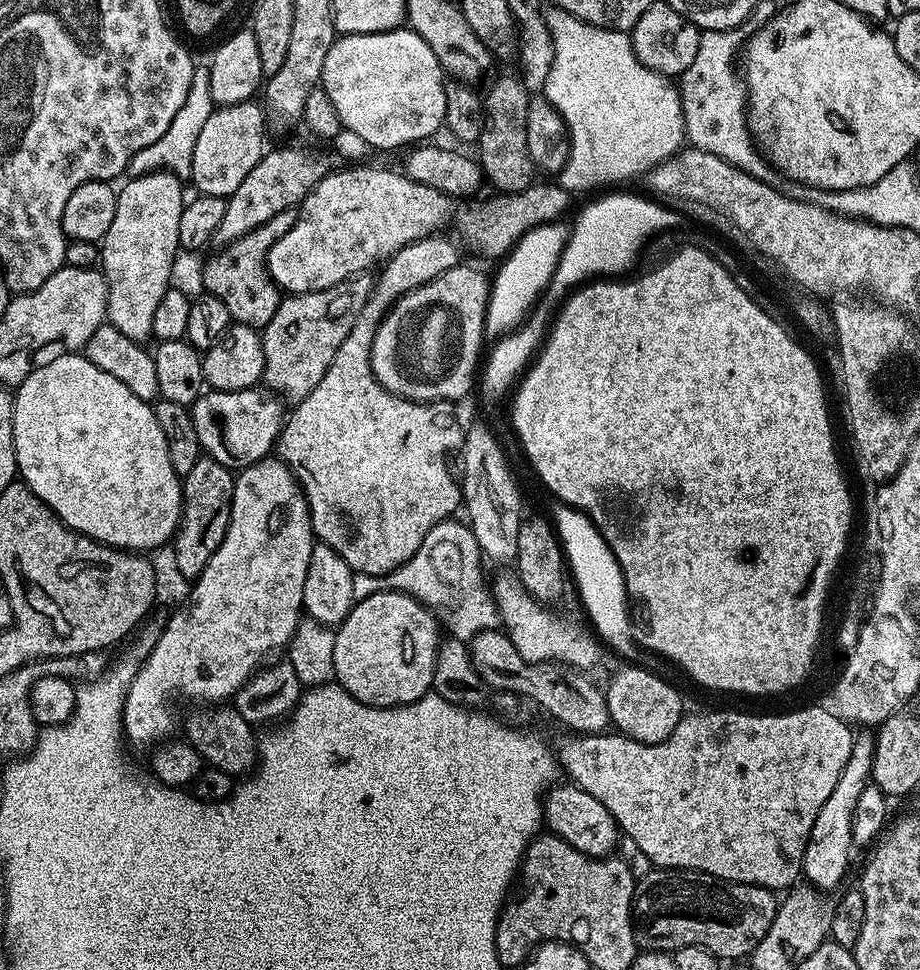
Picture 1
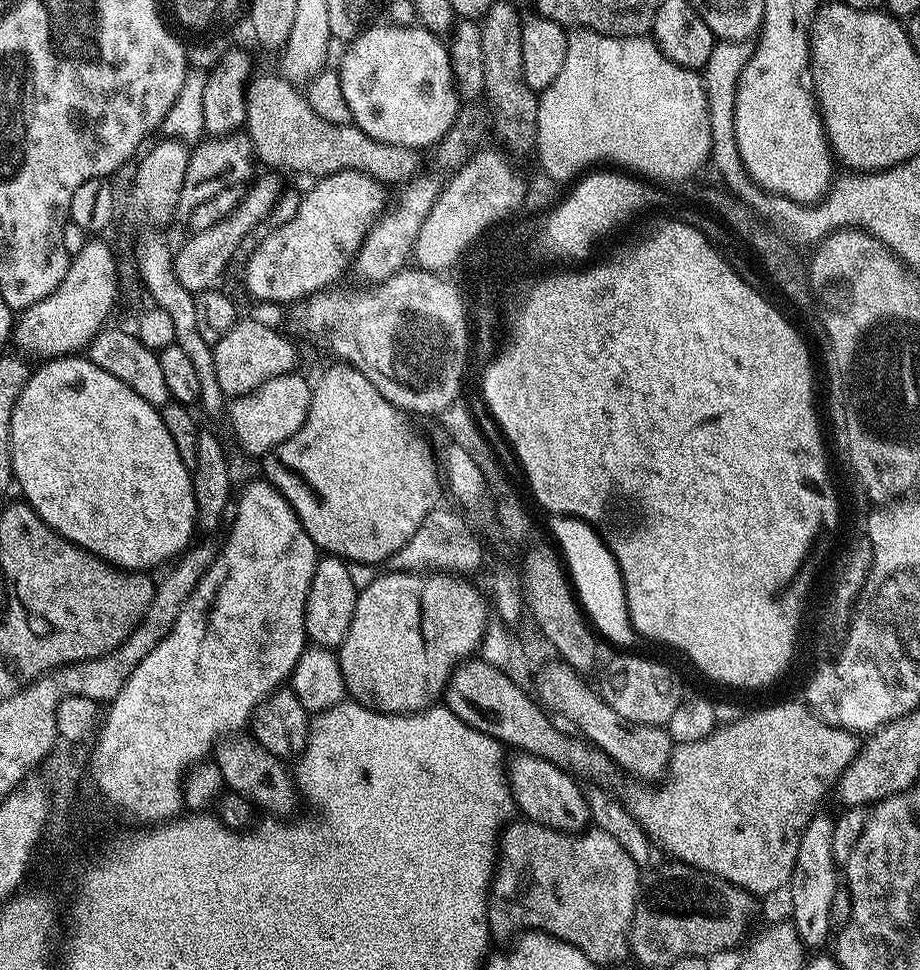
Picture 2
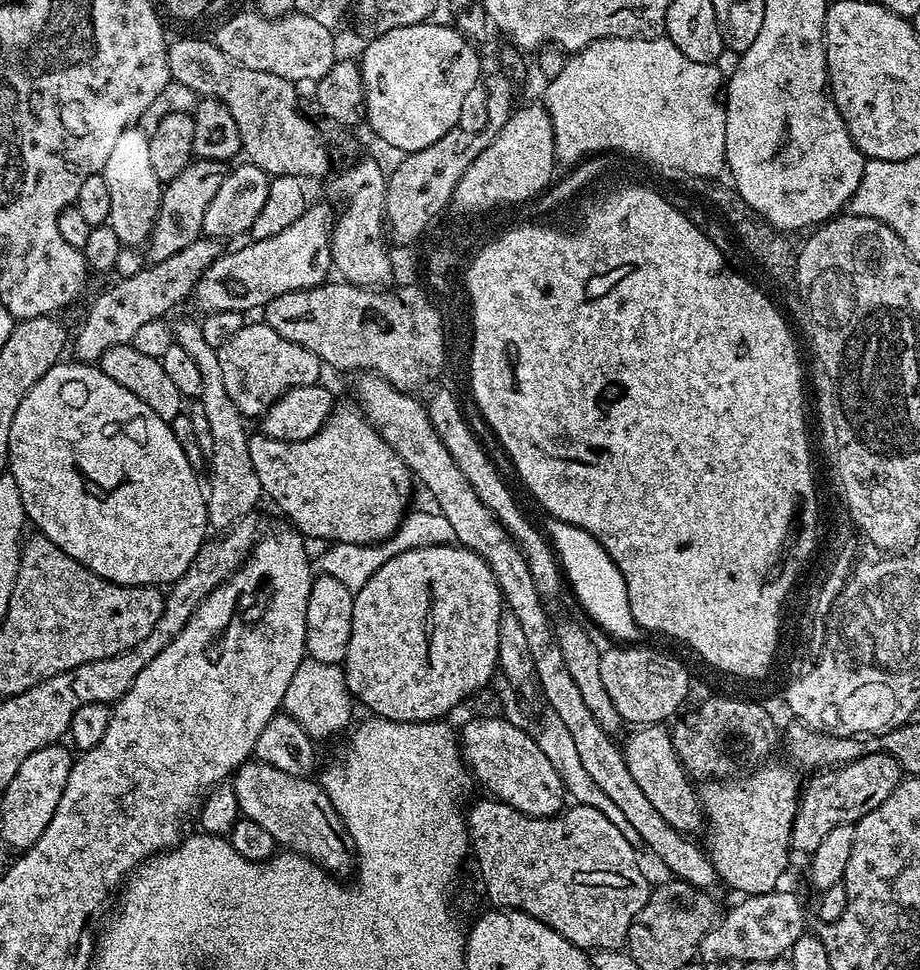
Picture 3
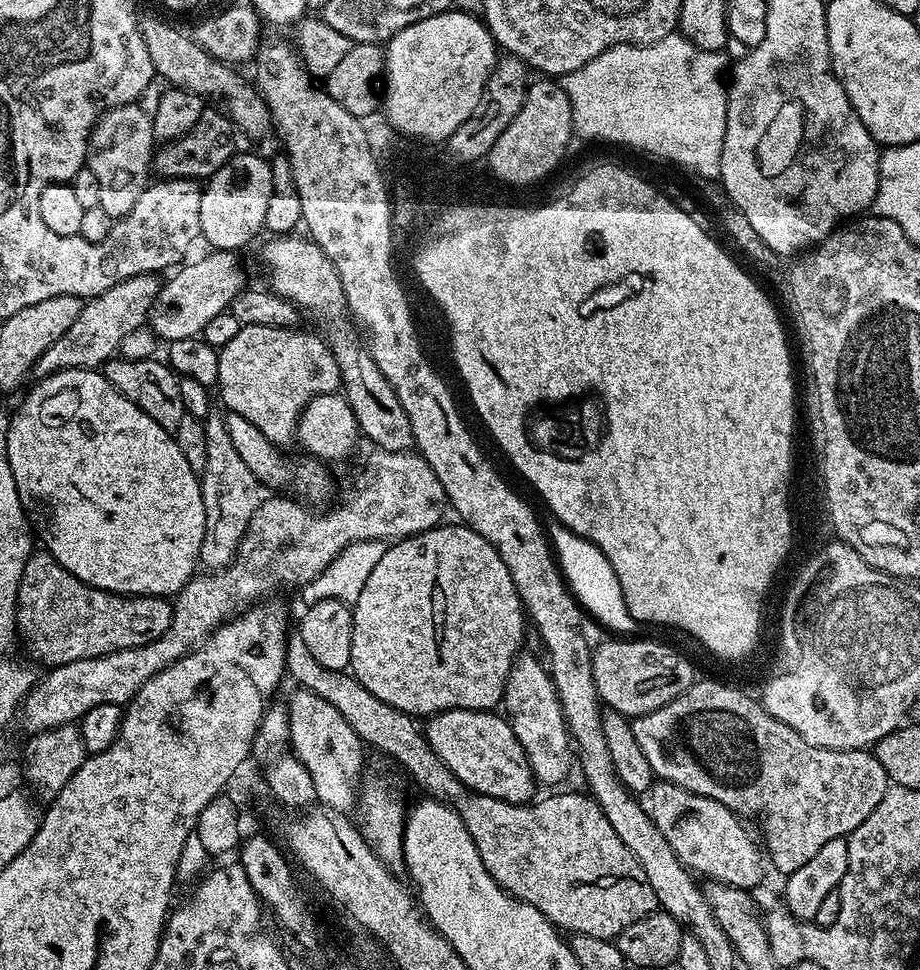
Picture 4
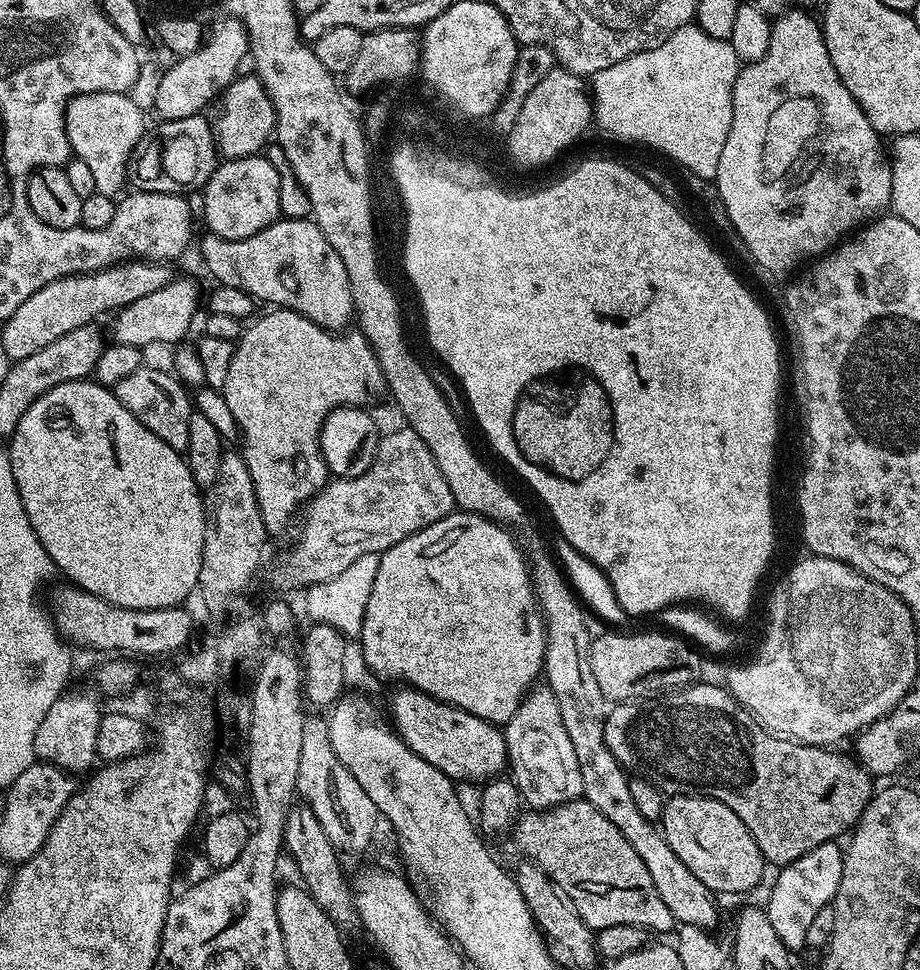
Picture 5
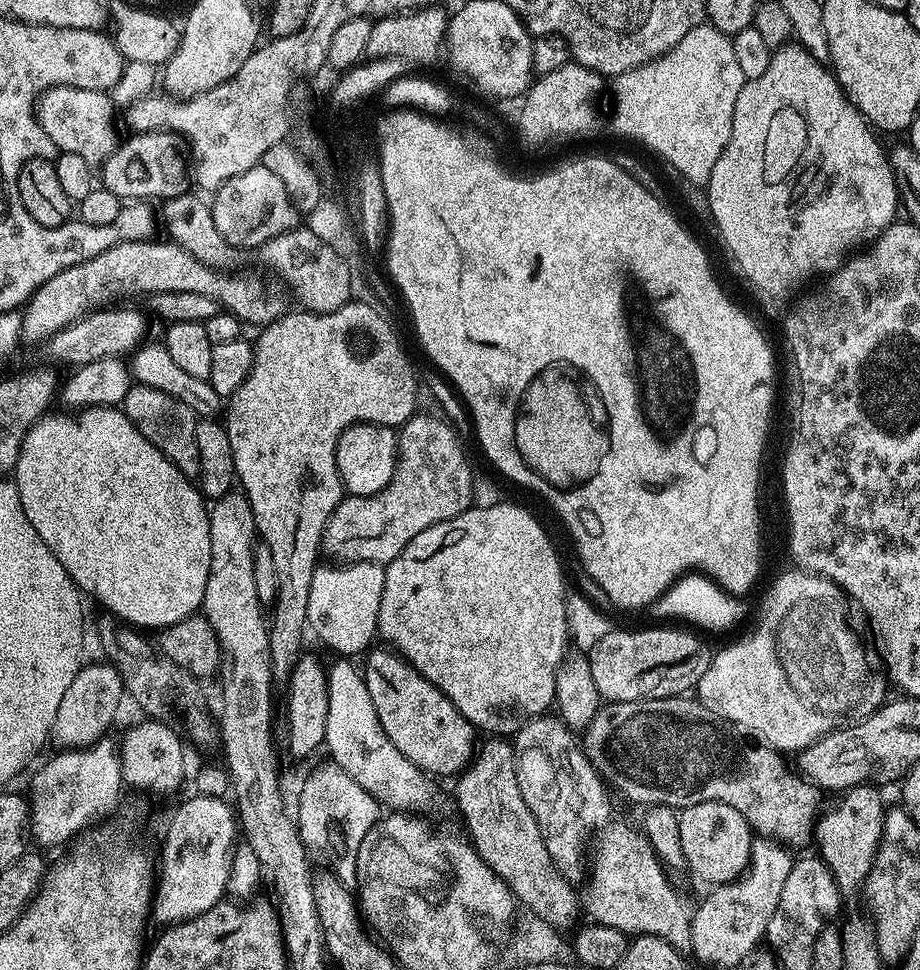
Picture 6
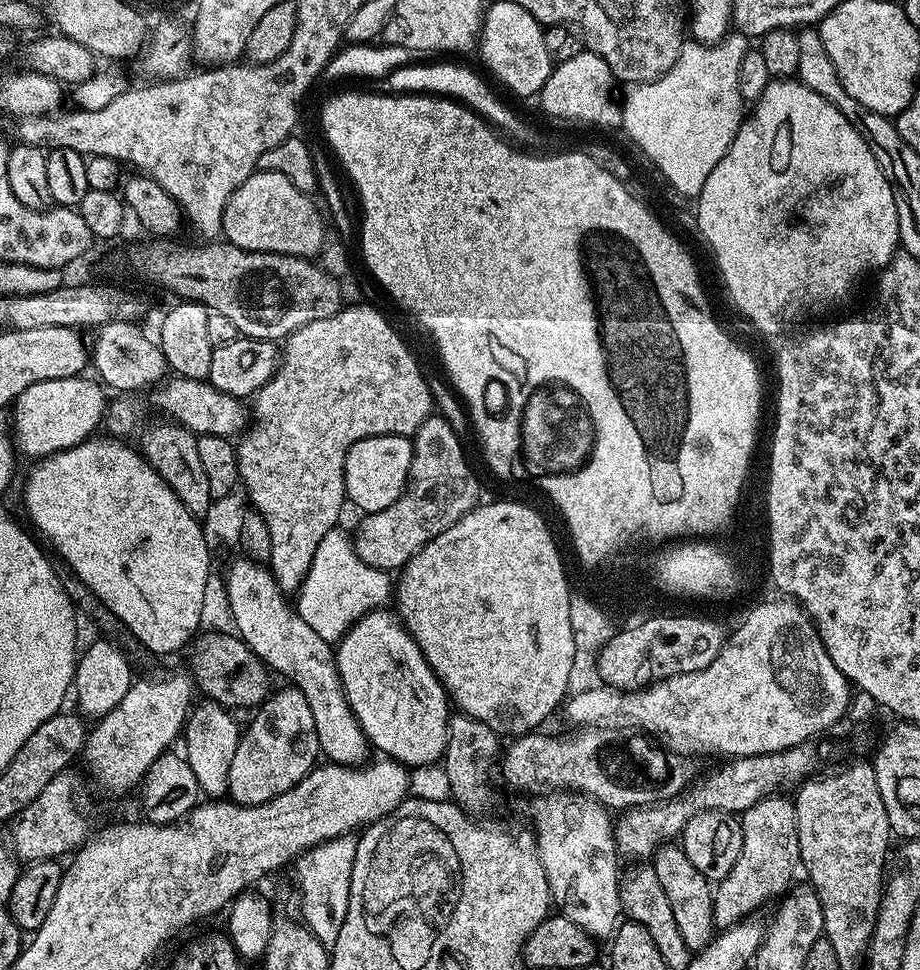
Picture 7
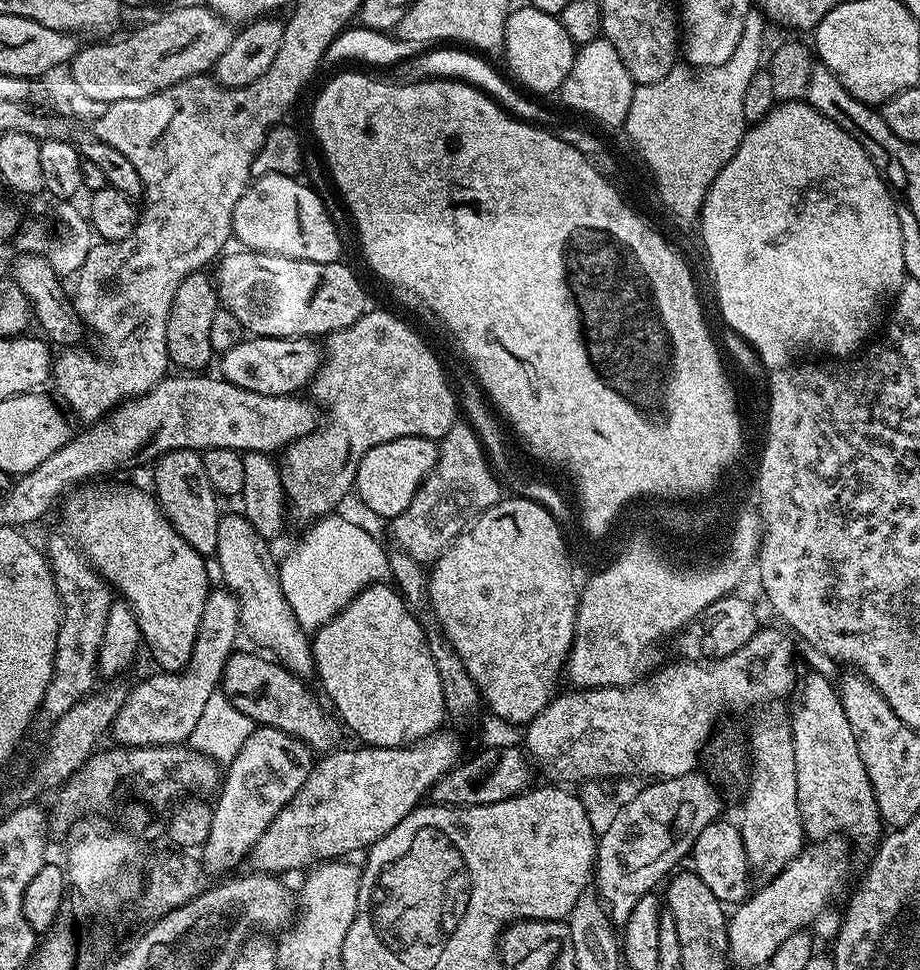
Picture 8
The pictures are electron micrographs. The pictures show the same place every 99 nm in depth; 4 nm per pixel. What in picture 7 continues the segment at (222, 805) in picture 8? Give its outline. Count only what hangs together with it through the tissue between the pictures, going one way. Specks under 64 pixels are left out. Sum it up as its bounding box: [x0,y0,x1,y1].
[228,686,321,804]

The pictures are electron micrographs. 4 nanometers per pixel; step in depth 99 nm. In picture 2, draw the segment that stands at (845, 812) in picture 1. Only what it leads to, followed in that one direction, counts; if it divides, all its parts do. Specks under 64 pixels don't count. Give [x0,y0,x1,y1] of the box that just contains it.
[790,815,842,950]

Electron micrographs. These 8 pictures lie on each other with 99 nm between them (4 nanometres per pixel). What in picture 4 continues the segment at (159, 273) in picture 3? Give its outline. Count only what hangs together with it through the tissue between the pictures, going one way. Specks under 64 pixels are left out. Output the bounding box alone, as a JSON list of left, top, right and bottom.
[32,274,161,378]

